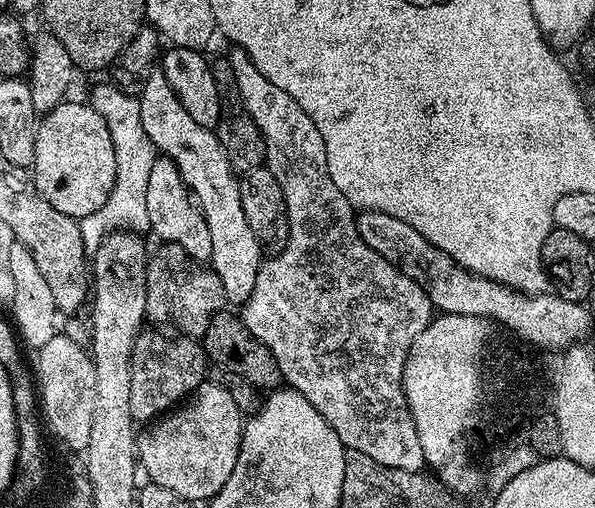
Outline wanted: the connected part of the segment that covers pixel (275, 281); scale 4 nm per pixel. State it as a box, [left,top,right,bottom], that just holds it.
[230,48,434,472]

